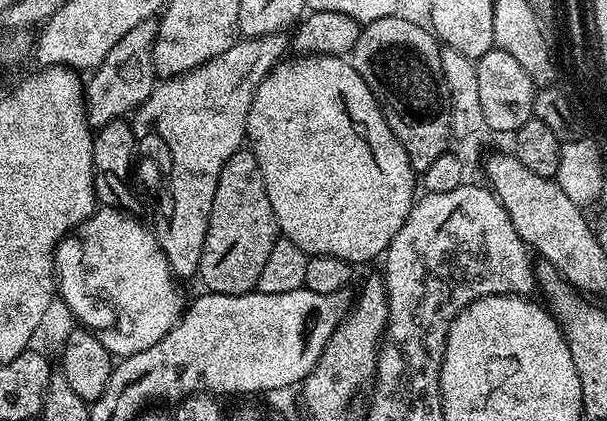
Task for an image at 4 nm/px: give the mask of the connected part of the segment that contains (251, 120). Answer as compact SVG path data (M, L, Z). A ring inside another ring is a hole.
M327 53L317 55L294 55L283 59L267 73L266 78L254 92L252 107L248 111L246 120L246 141L252 150L256 163L260 167L260 175L264 179L264 187L268 191L268 203L272 203L272 211L276 215L279 234L287 237L300 251L309 256L336 255L336 259L344 259L351 266L358 267L361 261L370 261L373 257L381 258L392 243L396 231L404 227L404 219L408 219L410 208L414 206L416 192L416 174L414 168L408 163L408 155L404 147L392 135L388 123L378 106L378 100L372 95L368 83L354 70L345 56L330 57Z

